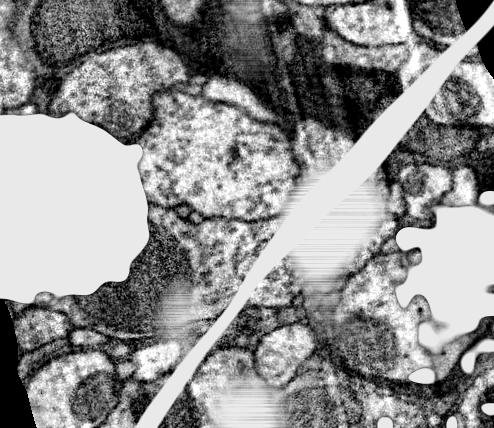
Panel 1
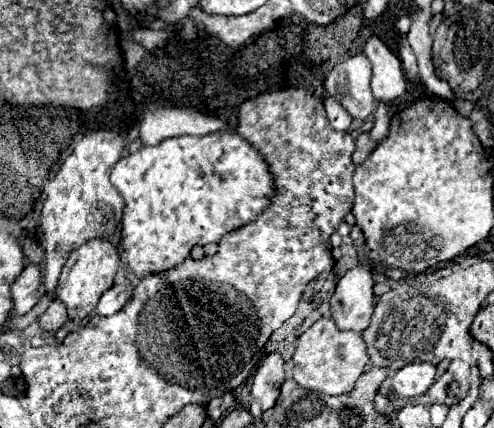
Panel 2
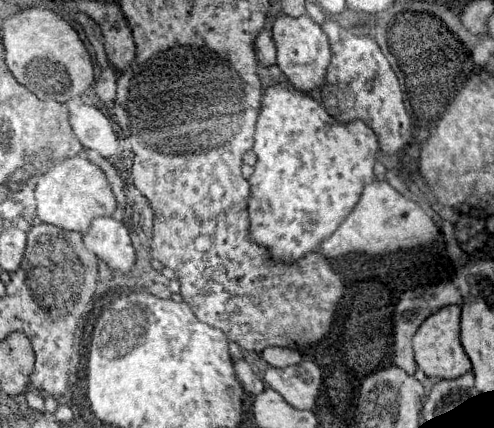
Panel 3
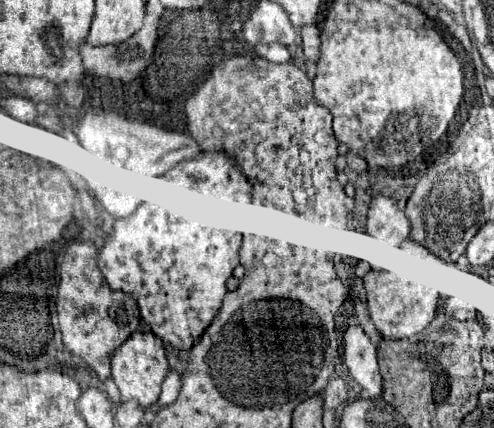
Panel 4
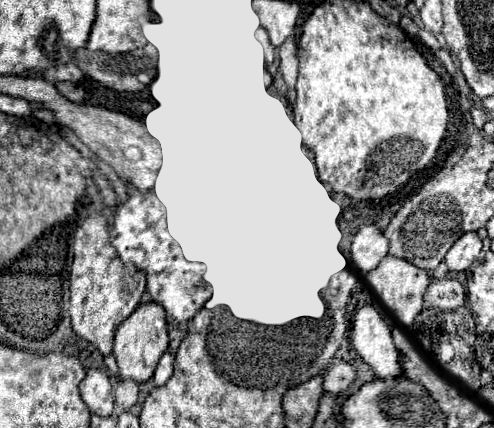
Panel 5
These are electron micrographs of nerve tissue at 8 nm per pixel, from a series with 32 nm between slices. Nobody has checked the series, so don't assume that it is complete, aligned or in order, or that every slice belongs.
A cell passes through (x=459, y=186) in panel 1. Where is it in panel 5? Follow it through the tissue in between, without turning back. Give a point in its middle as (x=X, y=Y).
(x=280, y=19)

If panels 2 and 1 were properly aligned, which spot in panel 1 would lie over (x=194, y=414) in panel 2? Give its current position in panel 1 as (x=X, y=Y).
(x=63, y=325)

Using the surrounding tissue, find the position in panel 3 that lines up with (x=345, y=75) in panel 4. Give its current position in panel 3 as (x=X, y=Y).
(x=200, y=355)

